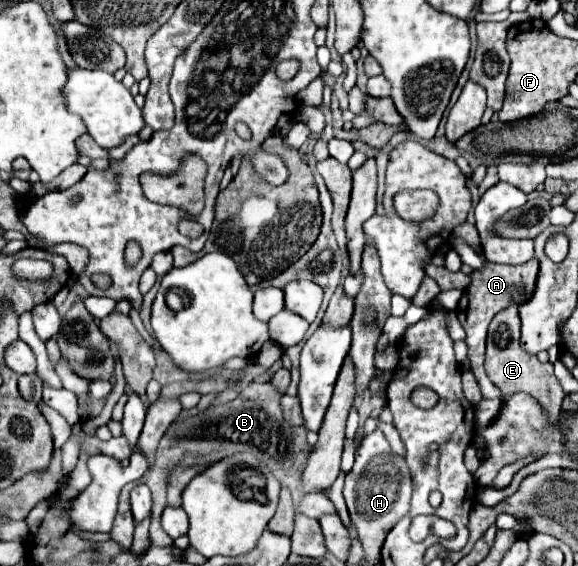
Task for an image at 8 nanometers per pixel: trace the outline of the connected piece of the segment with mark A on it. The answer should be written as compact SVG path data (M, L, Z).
M533 257L531 261L523 263L523 265L497 265L497 263L485 263L485 267L481 271L473 273L473 281L471 285L463 291L463 297L459 301L459 315L465 317L463 329L467 333L465 343L469 345L469 361L471 361L471 371L481 387L481 393L485 399L497 399L501 397L499 389L495 389L495 385L491 385L489 377L485 375L483 369L483 361L485 361L485 337L487 337L487 327L493 319L495 313L499 313L501 309L505 309L509 303L523 303L531 297L533 289L535 289L535 279L537 279L537 269L539 263Z

